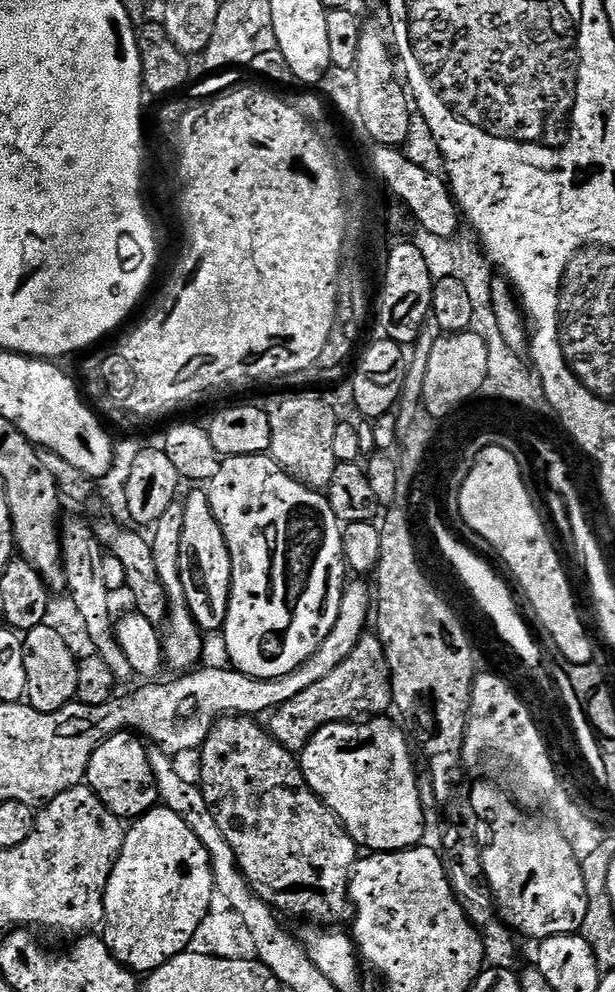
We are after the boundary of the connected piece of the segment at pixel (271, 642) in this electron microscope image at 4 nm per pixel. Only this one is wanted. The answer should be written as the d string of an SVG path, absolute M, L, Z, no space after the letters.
M261 454L258 456L226 456L219 461L216 473L212 480L207 481L206 491L210 498L210 510L214 510L214 518L218 518L218 526L226 538L226 546L230 550L230 562L232 563L232 585L230 586L230 598L228 599L228 613L226 622L222 629L224 636L224 648L228 651L231 667L235 671L253 676L259 680L269 680L270 678L282 678L282 674L290 674L306 658L322 646L326 634L334 630L334 622L338 622L338 606L342 606L346 579L346 565L344 562L344 547L342 538L344 537L340 520L334 514L330 506L327 495L323 491L310 488L306 484L301 484L287 472L276 467L275 460L271 455Z

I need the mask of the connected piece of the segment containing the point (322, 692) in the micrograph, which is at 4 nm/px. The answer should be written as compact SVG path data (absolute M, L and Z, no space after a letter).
M365 634L358 646L354 646L350 658L346 658L338 670L322 678L322 682L314 682L310 690L302 690L298 698L290 698L290 702L275 709L267 717L266 727L282 747L299 754L308 745L308 739L322 726L352 722L357 718L372 718L387 713L384 711L392 707L392 677L388 674L384 647L379 636Z

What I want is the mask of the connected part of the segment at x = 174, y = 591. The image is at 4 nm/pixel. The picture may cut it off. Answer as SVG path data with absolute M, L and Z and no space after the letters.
M177 502L166 509L166 514L162 514L162 518L158 518L158 522L154 525L150 532L152 541L152 549L154 550L154 566L158 566L158 578L162 580L162 586L168 595L168 616L164 619L162 625L162 635L160 638L160 651L162 660L165 665L168 664L173 668L173 673L183 674L189 670L195 669L201 663L200 655L204 652L205 633L194 622L194 618L188 609L186 602L186 594L182 590L182 582L180 581L180 547L182 546L182 518L184 517L183 503Z

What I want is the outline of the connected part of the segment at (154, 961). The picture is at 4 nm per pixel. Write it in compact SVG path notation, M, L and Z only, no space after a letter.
M165 806L151 808L149 812L145 812L144 815L139 817L133 824L136 825L134 825L133 828L129 827L127 831L125 831L124 845L120 851L120 856L116 859L116 865L110 874L108 885L106 886L102 939L104 943L108 945L109 950L112 951L118 963L124 965L125 968L131 970L133 973L149 974L155 971L156 968L162 966L163 963L166 963L172 956L187 949L188 943L192 937L194 937L194 932L198 930L199 924L203 922L203 919L206 918L209 912L214 897L216 882L213 876L214 869L211 866L211 854L208 852L206 846L195 836L193 830L190 830L190 827L187 826L186 822L184 822L174 810Z

